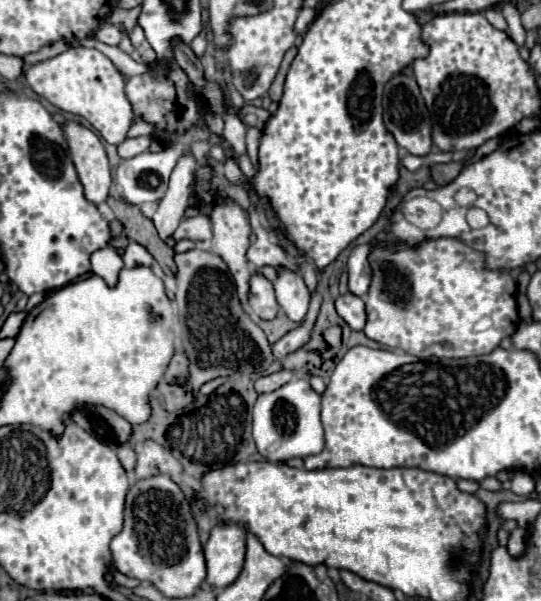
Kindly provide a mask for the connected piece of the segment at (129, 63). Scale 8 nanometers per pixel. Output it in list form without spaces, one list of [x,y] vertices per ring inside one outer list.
[[[86,37],[80,41],[82,47],[94,47],[98,51],[102,51],[104,55],[108,55],[112,59],[112,63],[118,67],[118,71],[124,75],[124,77],[132,77],[132,75],[142,75],[142,73],[148,73],[150,67],[146,63],[136,63],[130,55],[126,55],[120,47],[110,47],[102,41],[98,41],[96,37]]]

